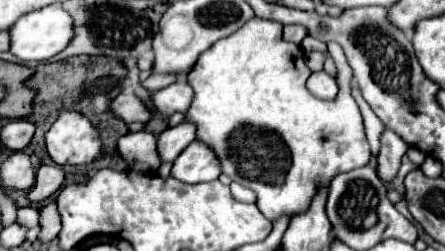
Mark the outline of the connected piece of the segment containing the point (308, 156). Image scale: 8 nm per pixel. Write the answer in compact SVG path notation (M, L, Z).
M253 18L245 22L229 38L217 40L211 48L201 52L197 64L187 74L187 84L193 88L193 104L185 112L185 120L197 124L197 142L207 144L221 164L221 172L233 182L251 188L257 196L257 208L265 218L275 220L281 214L297 214L307 210L317 186L329 184L333 176L365 166L371 158L371 150L363 130L363 118L355 98L351 96L353 70L349 68L343 48L329 42L327 48L335 58L341 90L333 102L309 96L305 82L309 68L305 66L305 54L293 42L281 38L283 26L273 20Z

